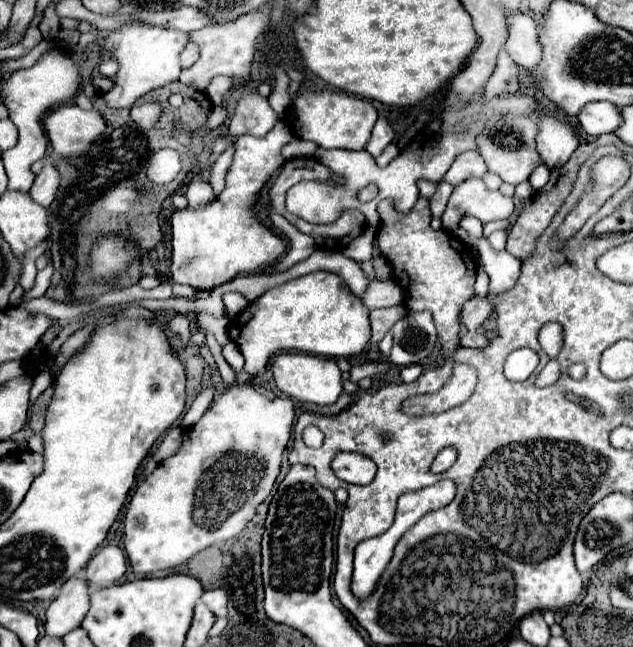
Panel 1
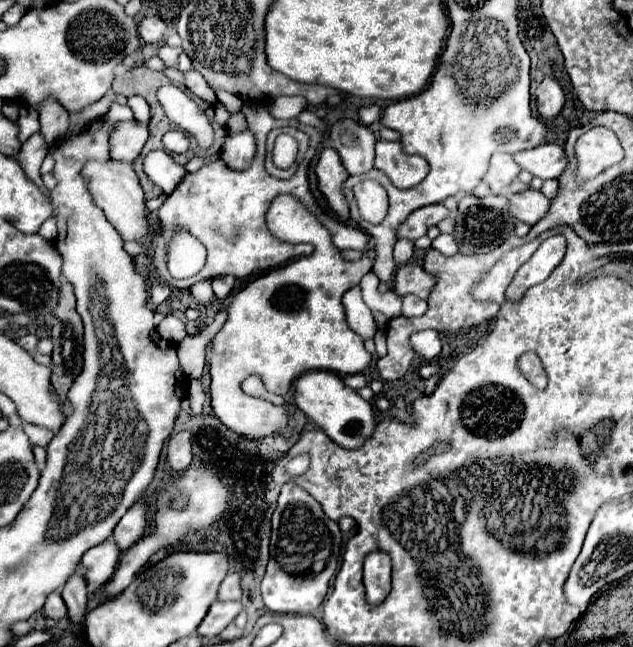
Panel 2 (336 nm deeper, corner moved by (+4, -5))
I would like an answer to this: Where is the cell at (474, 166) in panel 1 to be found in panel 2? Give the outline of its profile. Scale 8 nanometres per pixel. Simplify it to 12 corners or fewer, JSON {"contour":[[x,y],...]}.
{"contour":[[496,153],[484,181],[502,193],[520,173],[512,155]]}

